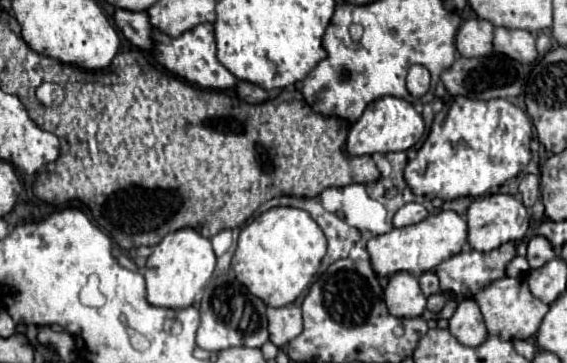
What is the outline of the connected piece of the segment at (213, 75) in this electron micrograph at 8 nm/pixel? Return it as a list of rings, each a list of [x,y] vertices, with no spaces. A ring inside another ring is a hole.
[[[201,23],[179,37],[169,37],[163,35],[161,31],[155,31],[155,43],[159,43],[159,55],[155,55],[155,59],[161,65],[165,65],[171,73],[183,77],[189,83],[195,83],[203,89],[221,89],[221,91],[235,89],[235,85],[239,83],[239,79],[215,57],[215,35],[211,23]]]

